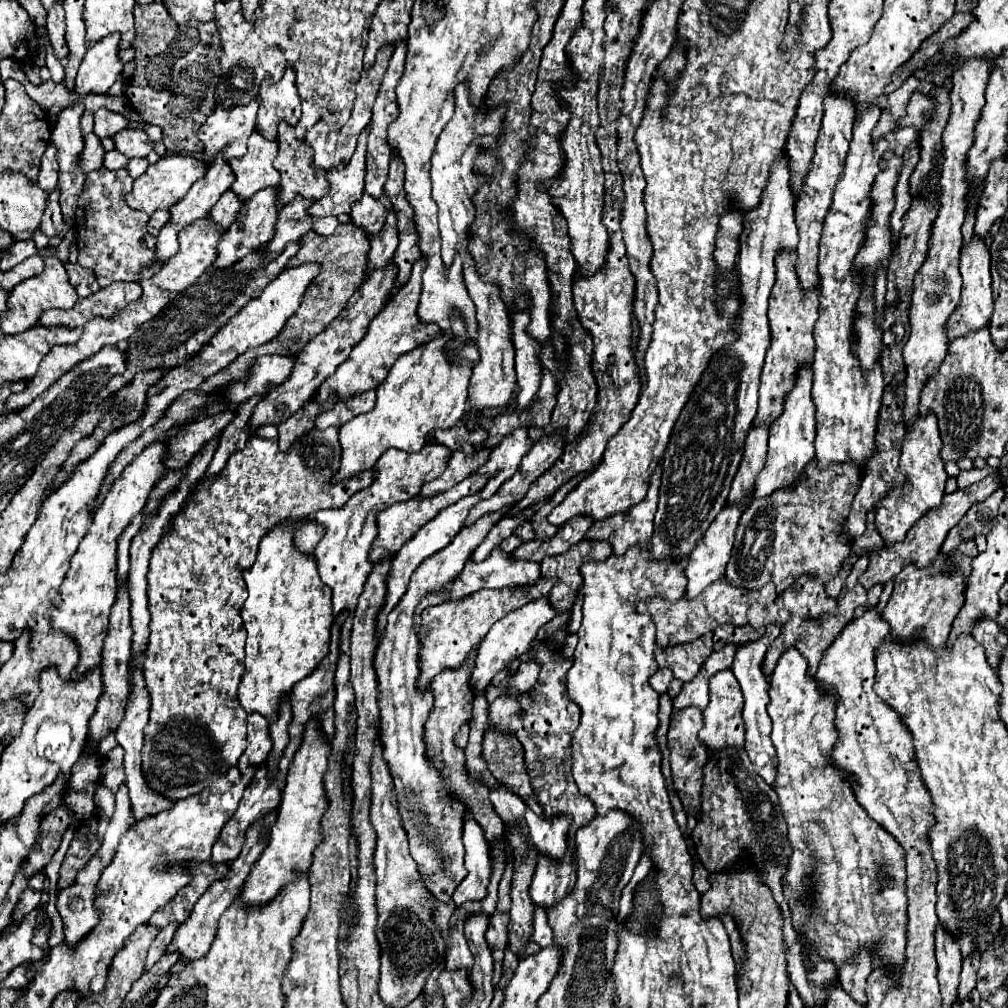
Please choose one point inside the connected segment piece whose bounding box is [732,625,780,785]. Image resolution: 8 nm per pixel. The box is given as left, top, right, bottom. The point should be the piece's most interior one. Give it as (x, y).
(749, 657)

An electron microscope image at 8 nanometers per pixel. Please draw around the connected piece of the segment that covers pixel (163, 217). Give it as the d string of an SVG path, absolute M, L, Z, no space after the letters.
M160 209L158 213L154 213L154 215L150 217L150 221L148 221L148 231L150 231L152 235L158 235L160 229L162 229L162 225L166 225L168 219L170 219L170 213L168 213L166 209Z

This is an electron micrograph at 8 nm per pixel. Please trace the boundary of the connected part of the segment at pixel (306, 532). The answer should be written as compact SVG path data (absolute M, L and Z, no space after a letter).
M310 521L310 523L304 523L302 527L296 529L296 535L294 535L294 541L296 541L296 547L302 549L304 553L312 553L312 549L318 545L318 541L322 539L322 533L324 533L324 527L316 521Z

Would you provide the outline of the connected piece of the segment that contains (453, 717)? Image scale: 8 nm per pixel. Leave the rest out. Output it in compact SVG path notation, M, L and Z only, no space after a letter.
M470 653L470 657L466 659L466 663L462 663L458 669L450 671L442 671L440 675L436 675L430 683L430 689L434 693L434 709L430 711L430 719L426 723L426 745L428 745L428 755L436 761L438 769L442 771L442 775L446 777L446 783L448 787L454 791L454 795L466 803L472 811L474 817L478 817L476 821L482 825L484 833L486 833L486 839L492 843L494 839L502 837L504 833L504 825L502 825L502 819L494 813L494 805L490 805L490 799L488 799L488 787L474 779L470 775L470 771L466 769L466 755L464 755L464 749L460 749L456 743L454 743L454 735L458 733L458 729L468 723L468 719L472 717L472 693L468 689L468 679L470 679L470 673L472 673L472 667L474 667L474 653Z

